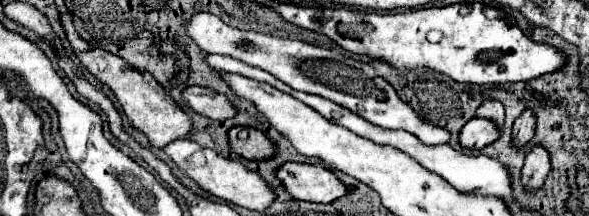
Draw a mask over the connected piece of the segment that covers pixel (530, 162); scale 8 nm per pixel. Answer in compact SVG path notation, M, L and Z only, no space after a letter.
M535 145L531 149L531 153L525 159L525 167L523 167L523 185L529 189L539 189L547 177L551 169L549 163L549 151L541 145Z

